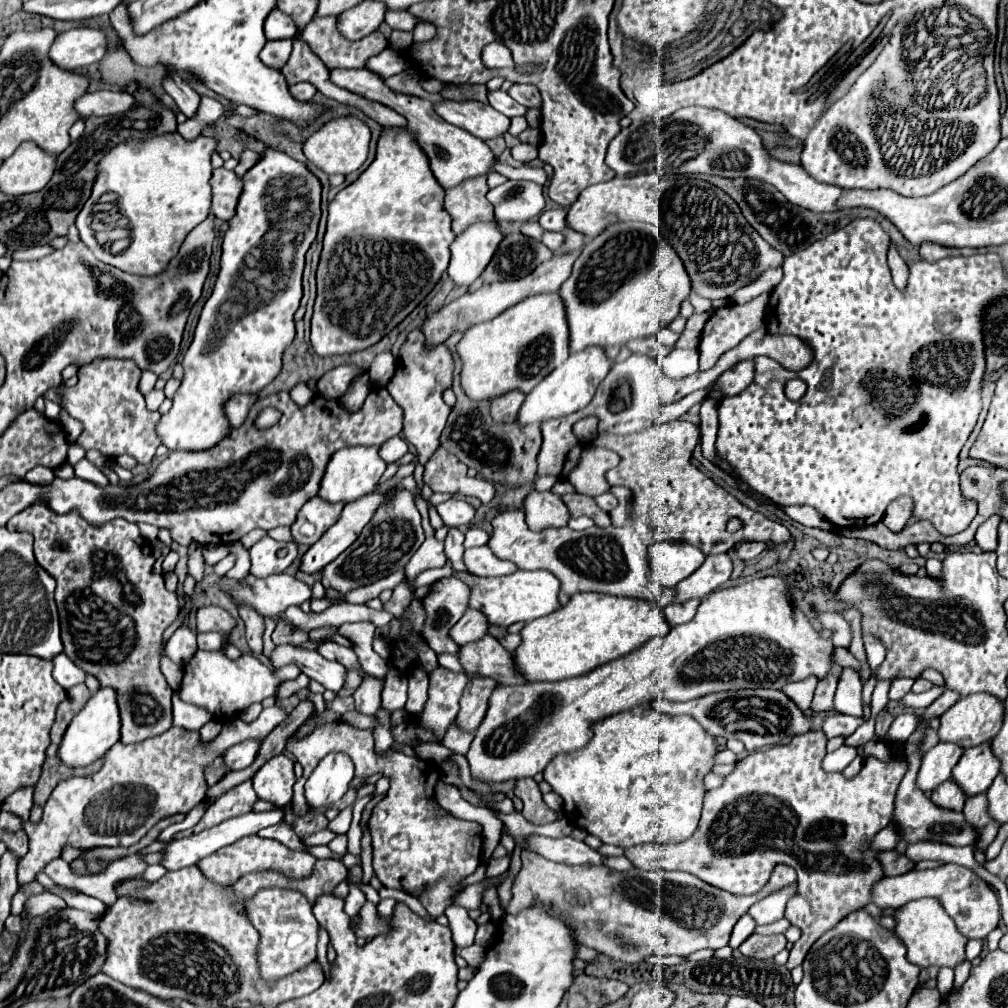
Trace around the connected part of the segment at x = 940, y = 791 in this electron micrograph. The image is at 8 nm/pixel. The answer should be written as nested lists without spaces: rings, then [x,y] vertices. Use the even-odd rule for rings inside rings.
[[[946,780],[944,784],[940,784],[934,792],[932,792],[932,802],[940,808],[948,808],[948,810],[962,810],[966,796],[962,792],[962,788],[954,782],[954,780]]]

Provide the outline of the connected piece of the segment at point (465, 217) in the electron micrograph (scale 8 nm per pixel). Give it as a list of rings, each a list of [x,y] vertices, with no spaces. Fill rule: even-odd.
[[[486,176],[464,180],[464,184],[446,190],[444,206],[452,216],[452,230],[456,234],[462,234],[474,222],[486,222],[494,218],[494,208],[486,200],[488,190]]]

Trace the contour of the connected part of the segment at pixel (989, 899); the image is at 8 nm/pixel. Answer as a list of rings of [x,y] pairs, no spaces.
[[[944,864],[934,870],[912,870],[896,878],[884,878],[876,882],[872,888],[874,904],[884,910],[886,908],[896,910],[902,904],[908,904],[920,898],[940,900],[942,908],[956,922],[958,930],[968,938],[986,938],[998,926],[998,920],[1000,920],[1000,908],[998,908],[994,890],[976,872],[960,864]]]

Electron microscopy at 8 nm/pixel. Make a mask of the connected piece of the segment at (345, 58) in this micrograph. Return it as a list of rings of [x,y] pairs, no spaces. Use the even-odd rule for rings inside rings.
[[[324,16],[324,18],[314,18],[300,34],[298,38],[302,42],[306,42],[310,46],[310,50],[326,64],[328,70],[334,70],[334,68],[364,68],[368,58],[380,54],[382,50],[388,48],[388,40],[384,38],[382,32],[372,32],[368,34],[366,38],[362,40],[348,40],[340,34],[338,30],[338,16]]]

